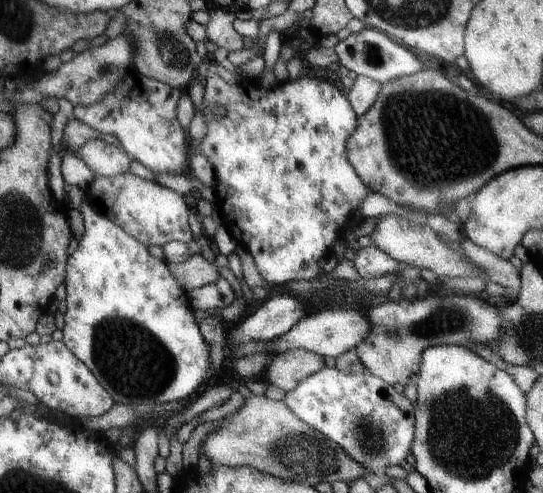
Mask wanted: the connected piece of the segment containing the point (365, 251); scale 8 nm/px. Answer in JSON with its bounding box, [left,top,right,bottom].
[353,245,399,278]

